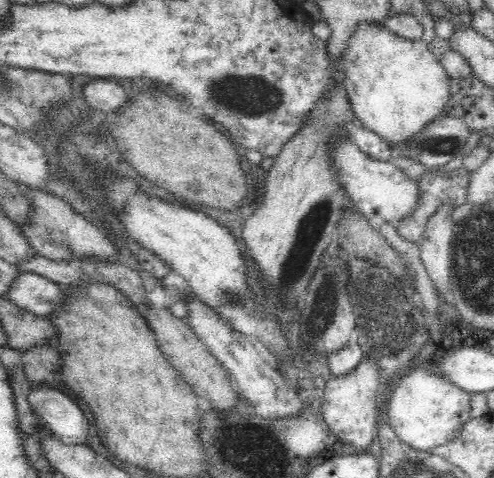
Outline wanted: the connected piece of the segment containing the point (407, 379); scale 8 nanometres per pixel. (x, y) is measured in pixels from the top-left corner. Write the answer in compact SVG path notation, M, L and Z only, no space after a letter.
M420 365L402 372L388 400L384 417L393 432L410 447L430 451L458 437L471 420L471 393L441 374Z

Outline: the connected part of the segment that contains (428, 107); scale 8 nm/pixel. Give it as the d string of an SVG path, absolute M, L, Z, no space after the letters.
M362 21L350 37L343 54L344 84L353 114L362 127L372 130L390 144L392 151L399 152L399 146L421 133L440 116L451 99L449 77L441 62L428 50L428 45L420 41L410 41L394 35L386 27Z

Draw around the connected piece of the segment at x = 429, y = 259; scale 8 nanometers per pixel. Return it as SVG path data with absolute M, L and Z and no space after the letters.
M447 202L440 204L436 212L430 216L419 242L423 265L441 298L444 298L444 295L449 295L449 246L452 240L453 226L456 224L452 219L452 211L455 208L455 204Z

